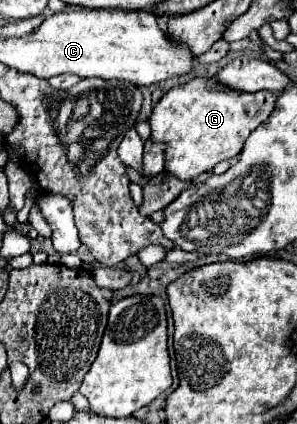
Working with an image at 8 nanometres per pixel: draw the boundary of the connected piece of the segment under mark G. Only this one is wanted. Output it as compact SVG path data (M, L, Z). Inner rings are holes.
M193 79L185 85L169 89L153 107L149 125L151 141L165 145L165 171L177 179L195 179L211 171L219 161L241 153L245 139L275 109L279 93L257 91L239 93L223 87L215 79Z

